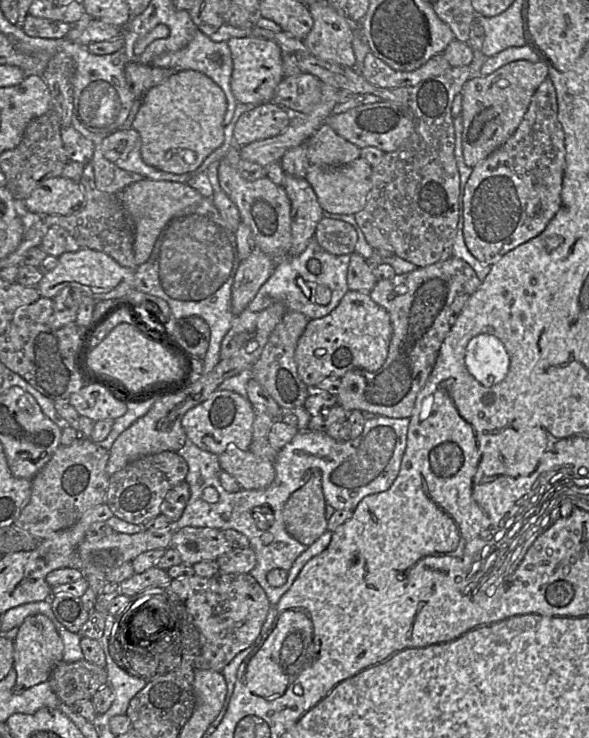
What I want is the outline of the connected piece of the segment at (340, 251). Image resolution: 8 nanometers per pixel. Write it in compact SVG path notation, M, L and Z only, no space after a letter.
M323 217L316 226L313 238L332 255L350 256L355 253L358 234L355 228L345 221Z

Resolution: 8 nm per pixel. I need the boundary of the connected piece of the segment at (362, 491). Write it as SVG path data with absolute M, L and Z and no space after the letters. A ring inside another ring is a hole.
M367 416L362 433L358 437L350 438L346 441L333 439L325 430L300 430L278 452L274 461L275 478L268 487L260 490L240 489L240 491L235 493L227 492L218 479L221 471L218 455L200 449L187 439L185 445L176 453L188 465L188 473L184 482L189 485L190 498L182 516L177 521L171 522L167 527L173 530L179 530L184 527L207 527L218 530L233 529L242 533L248 538L250 548L256 555L256 566L249 574L266 590L266 587L268 587L266 579L268 572L276 568L288 571L296 558L308 548L308 546L295 540L285 528L283 508L290 495L301 488L316 471L321 475L322 490L326 504L335 510L353 510L364 497L389 489L399 474L401 460L407 444L409 423L409 418ZM206 488L213 488L217 491L219 498L216 503L208 503L202 499L203 491Z

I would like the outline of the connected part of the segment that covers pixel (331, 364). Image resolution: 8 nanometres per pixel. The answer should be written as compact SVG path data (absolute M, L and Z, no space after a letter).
M349 290L336 308L323 318L310 320L298 340L295 361L301 380L313 387L329 377L342 377L354 369L374 372L382 367L392 338L392 324L385 309L376 304L368 293Z

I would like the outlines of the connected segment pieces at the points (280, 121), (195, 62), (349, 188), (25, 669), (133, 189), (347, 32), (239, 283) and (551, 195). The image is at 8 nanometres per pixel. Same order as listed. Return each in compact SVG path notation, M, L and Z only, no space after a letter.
M272 102L256 105L237 120L233 142L243 147L277 136L288 127L290 118L290 112Z
M197 29L192 40L184 48L175 52L165 53L157 56L152 61L151 65L160 68L172 69L176 72L194 70L208 76L223 90L225 94L228 104L228 111L224 117L224 124L227 125L231 121L238 102L233 96L230 87L233 63L230 49L226 41L213 42L209 36L203 34L200 30Z
M359 157L345 165L323 167L311 165L305 179L312 186L325 213L354 215L364 208L371 189L372 166Z
M43 614L28 616L18 628L14 643L15 692L48 680L53 666L62 660L64 645L52 621Z
M144 179L132 183L116 194L135 225L134 257L138 266L150 257L158 236L178 213L200 203L204 197L187 184Z
M313 3L306 6L314 21L311 31L302 40L307 49L321 60L354 69L356 62L352 48L354 23L347 15L339 13L326 3Z
M256 249L240 262L232 285L232 312L239 316L272 275L276 260Z
M547 78L537 88L514 134L493 154L477 164L462 191L464 242L479 261L493 265L517 246L540 235L556 215L566 164L565 135L558 120L556 90Z

